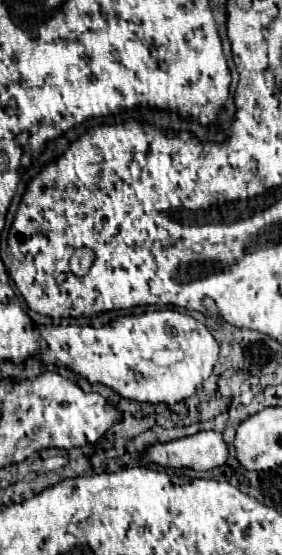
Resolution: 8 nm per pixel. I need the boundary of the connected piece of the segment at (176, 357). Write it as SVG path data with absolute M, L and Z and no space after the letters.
M152 310L144 314L112 318L110 324L100 328L68 326L68 352L52 352L52 358L44 362L70 368L78 372L82 378L86 378L90 384L104 384L116 390L120 396L136 402L176 404L196 392L198 384L202 384L212 374L216 360L218 360L218 342L212 338L212 334L204 324L176 310Z

